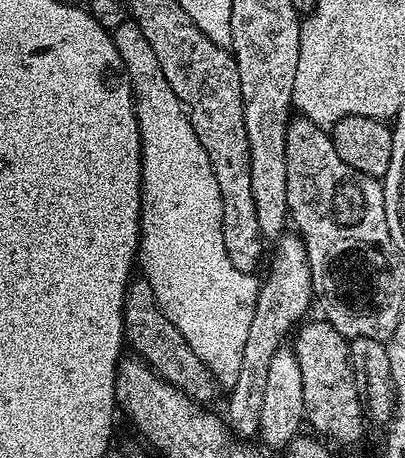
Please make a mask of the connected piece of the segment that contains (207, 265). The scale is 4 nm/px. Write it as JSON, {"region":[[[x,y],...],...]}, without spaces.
{"region":[[[125,21],[114,33],[116,48],[128,67],[132,78],[132,93],[136,97],[136,120],[140,126],[140,242],[139,254],[144,255],[144,271],[148,283],[154,289],[156,304],[175,325],[178,333],[186,337],[190,349],[194,349],[221,384],[232,385],[242,365],[243,347],[247,330],[254,317],[258,283],[246,272],[234,269],[221,242],[221,194],[211,159],[195,135],[192,123],[184,113],[180,99],[166,81],[150,41],[140,28]]]}

